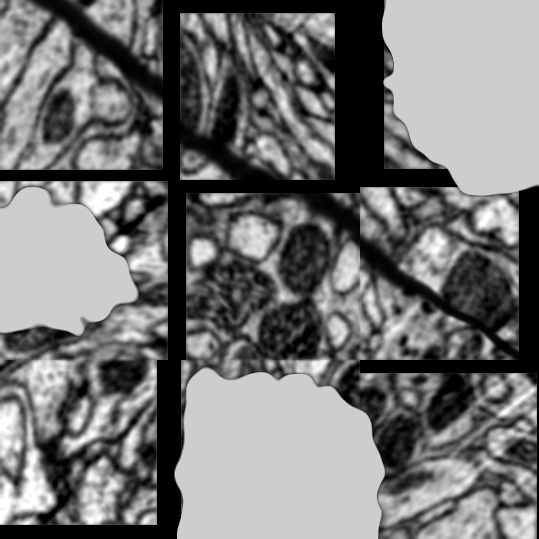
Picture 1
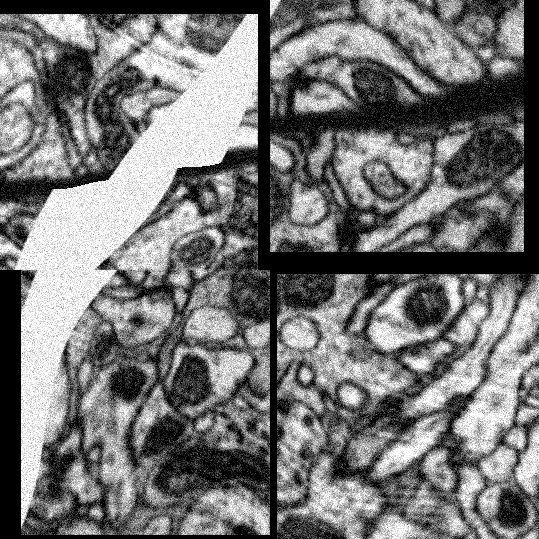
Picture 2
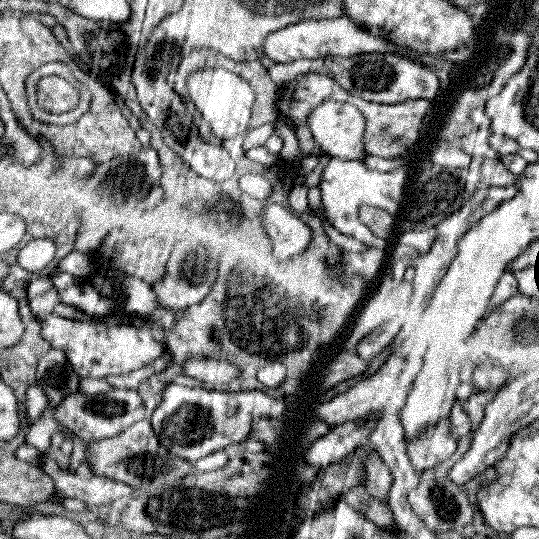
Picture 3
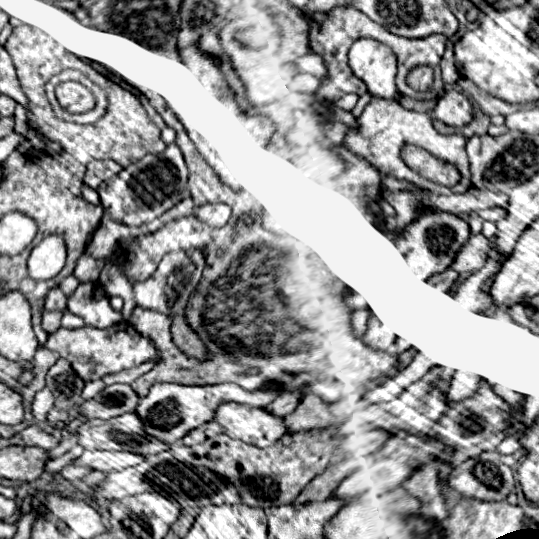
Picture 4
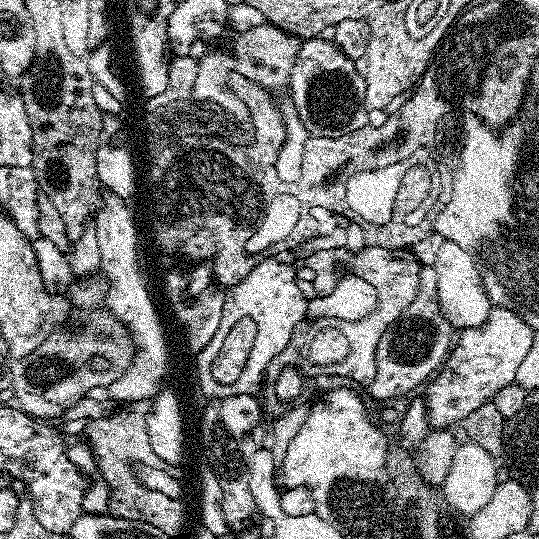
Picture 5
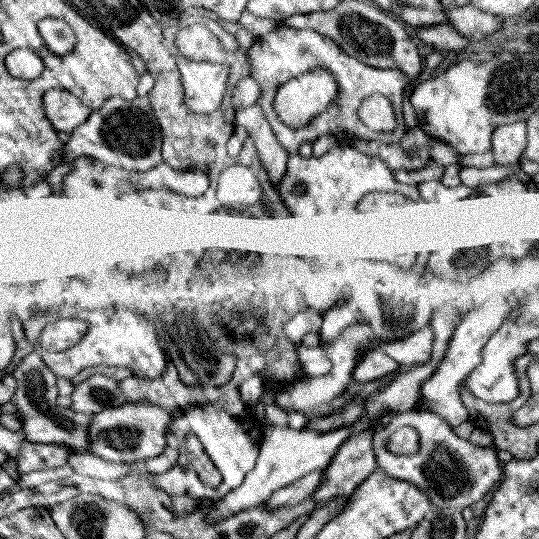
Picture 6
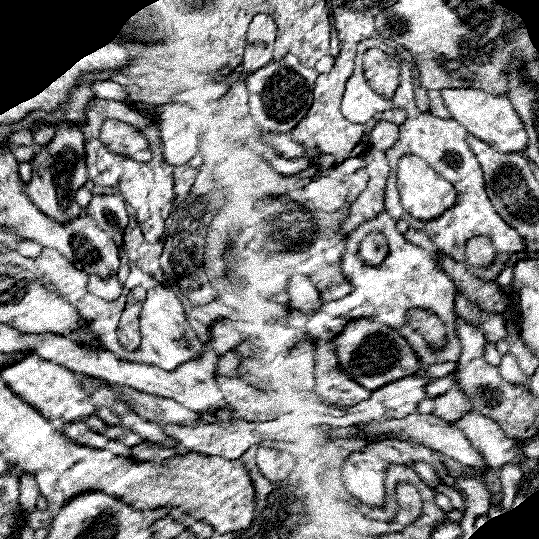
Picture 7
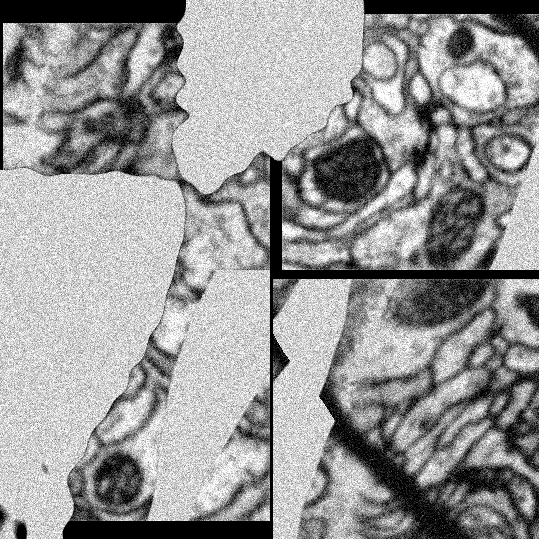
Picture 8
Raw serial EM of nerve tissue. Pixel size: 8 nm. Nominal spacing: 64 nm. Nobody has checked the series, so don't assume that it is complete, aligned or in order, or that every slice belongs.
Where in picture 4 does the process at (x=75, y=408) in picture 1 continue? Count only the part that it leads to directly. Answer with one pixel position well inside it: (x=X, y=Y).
(x=99, y=170)

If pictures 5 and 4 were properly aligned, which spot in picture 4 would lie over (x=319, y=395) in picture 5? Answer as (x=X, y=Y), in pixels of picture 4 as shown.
(x=454, y=78)

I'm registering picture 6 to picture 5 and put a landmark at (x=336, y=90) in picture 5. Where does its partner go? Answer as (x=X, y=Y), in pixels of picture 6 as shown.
(x=117, y=129)

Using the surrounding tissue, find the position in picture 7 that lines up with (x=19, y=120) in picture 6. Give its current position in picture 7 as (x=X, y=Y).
(x=230, y=22)

